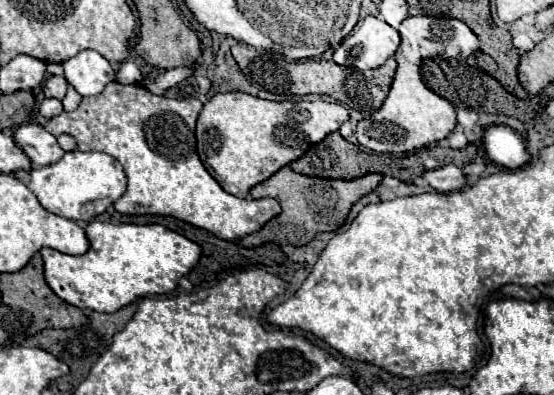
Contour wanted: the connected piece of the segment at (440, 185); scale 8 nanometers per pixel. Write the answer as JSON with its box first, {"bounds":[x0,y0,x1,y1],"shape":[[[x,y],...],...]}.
{"bounds":[423,164,465,192],"shape":[[[447,164],[443,168],[427,170],[423,174],[423,178],[437,192],[455,192],[455,190],[465,186],[465,176],[463,176],[461,168],[457,168],[455,164]]]}

